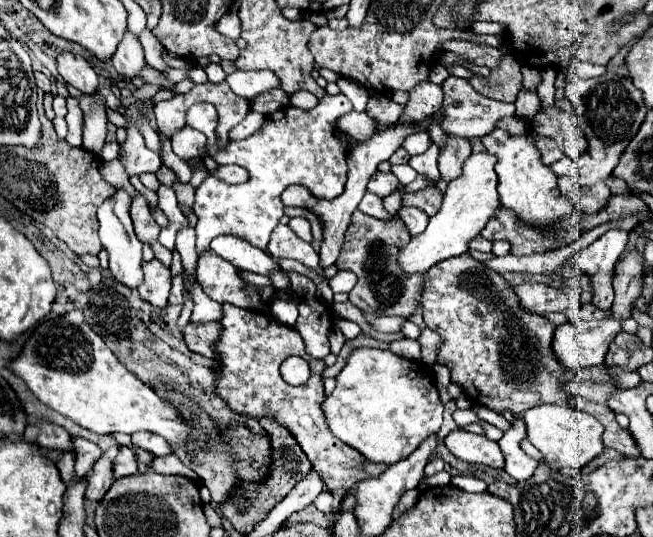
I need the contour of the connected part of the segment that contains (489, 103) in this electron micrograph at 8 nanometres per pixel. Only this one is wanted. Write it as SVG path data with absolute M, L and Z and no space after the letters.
M449 76L443 82L443 92L445 92L445 118L441 120L441 128L449 134L455 134L455 136L481 138L485 134L493 132L501 118L515 114L515 104L505 104L505 102L485 98L479 92L475 92L467 80L457 78L457 76Z

